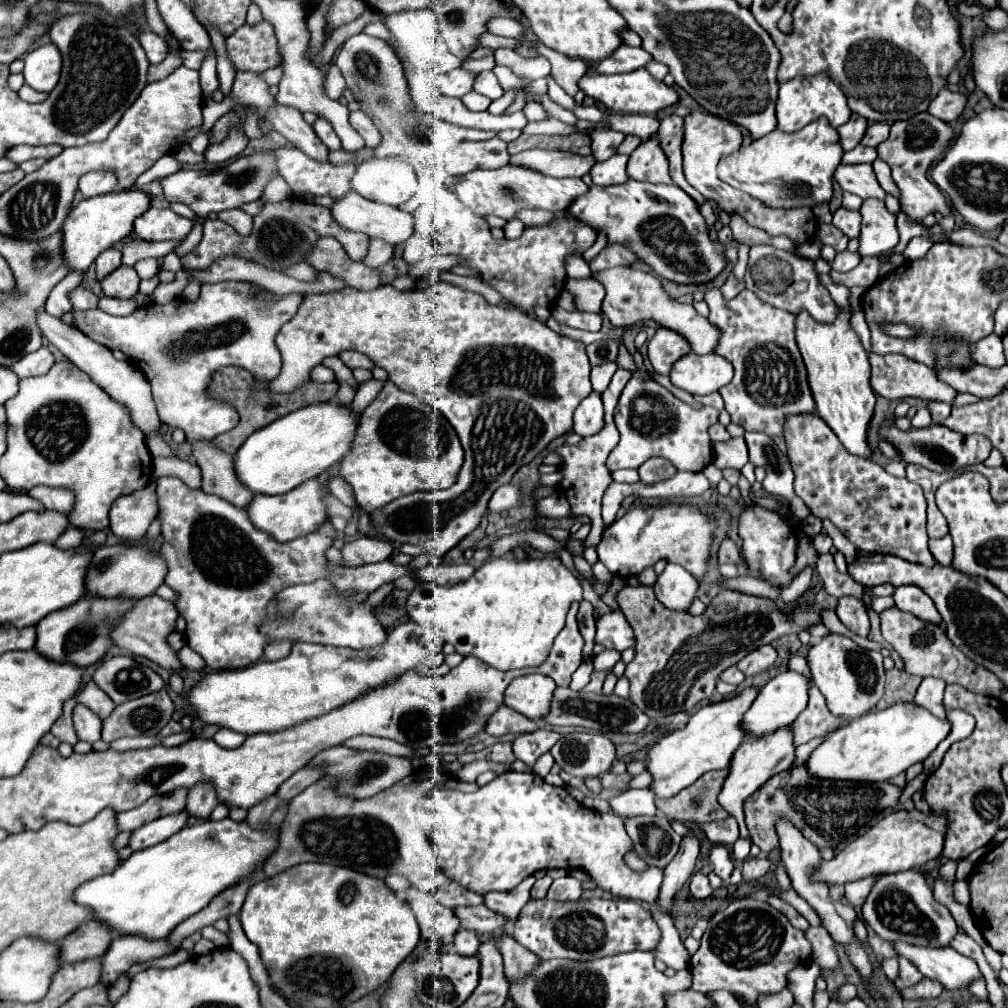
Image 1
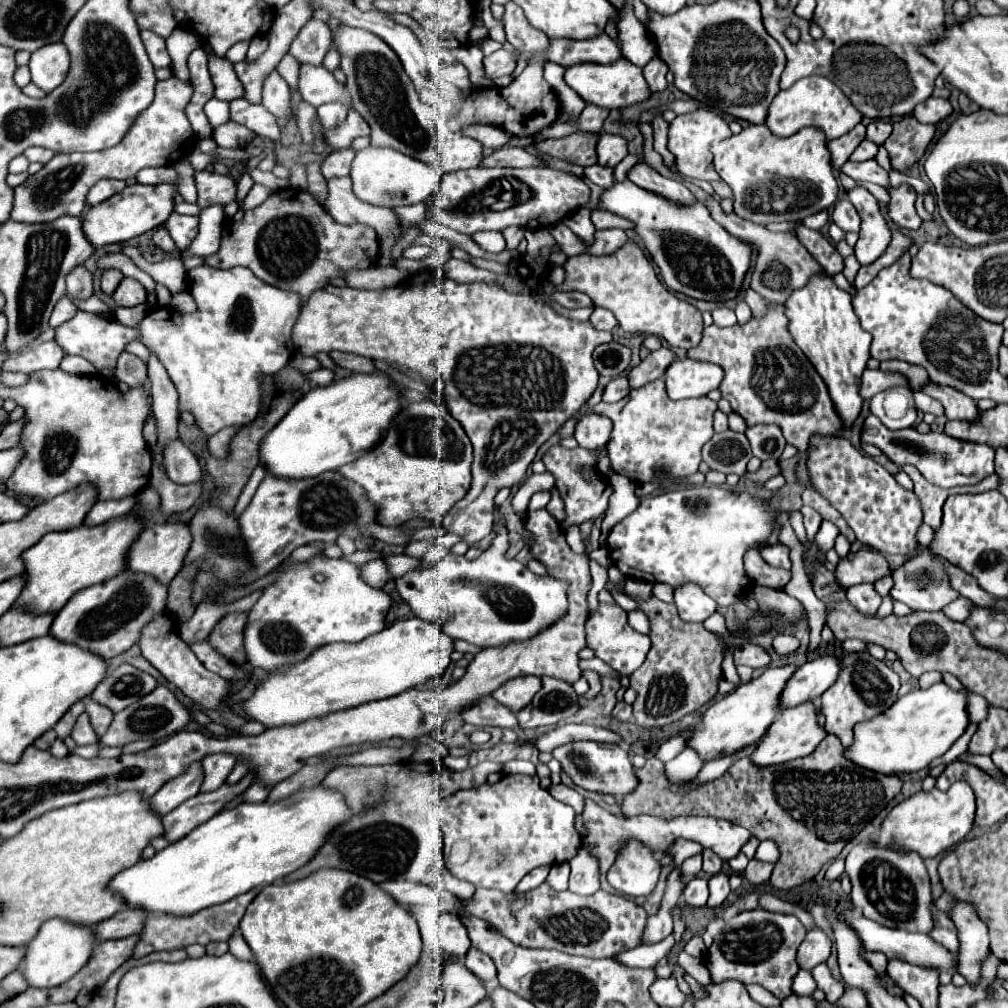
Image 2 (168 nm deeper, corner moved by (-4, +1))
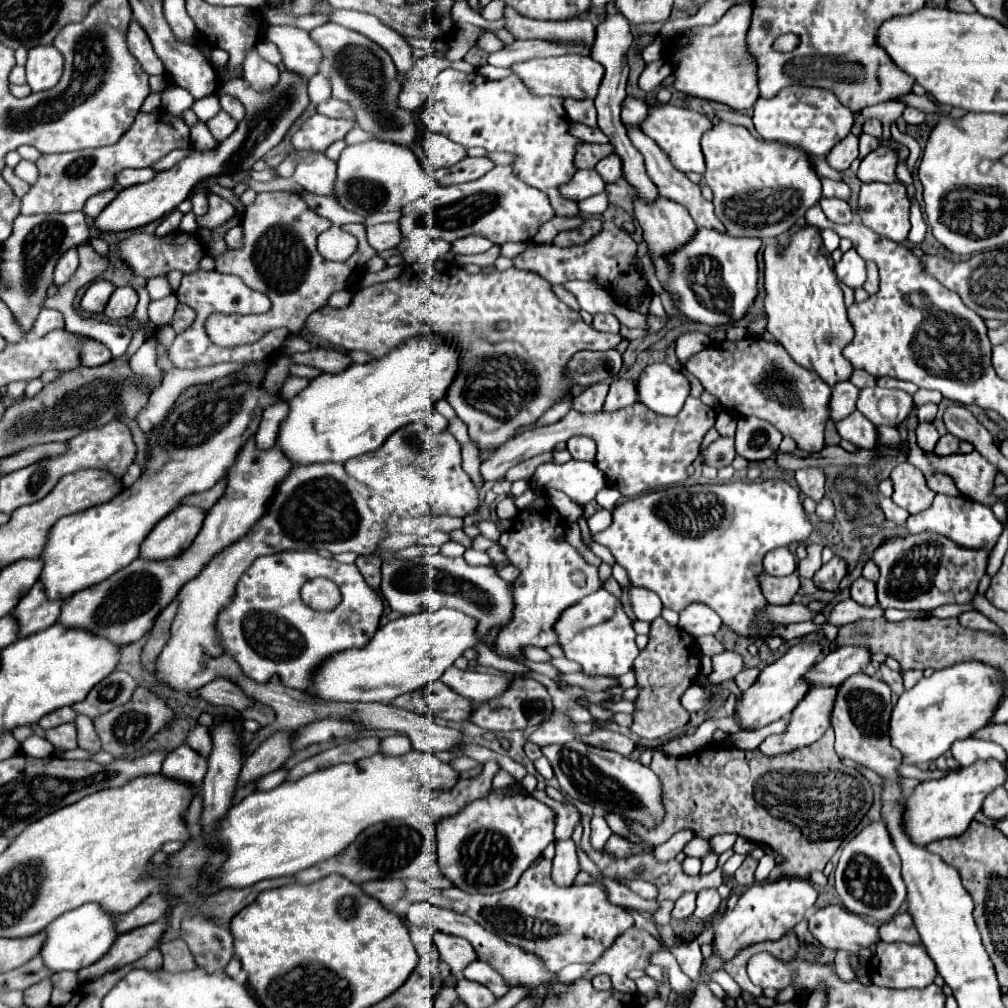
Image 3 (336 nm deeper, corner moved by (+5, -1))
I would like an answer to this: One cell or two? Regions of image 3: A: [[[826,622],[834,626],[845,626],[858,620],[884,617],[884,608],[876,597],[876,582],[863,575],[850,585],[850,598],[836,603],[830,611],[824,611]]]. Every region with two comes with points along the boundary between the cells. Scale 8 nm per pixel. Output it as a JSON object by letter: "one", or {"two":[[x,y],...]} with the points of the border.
{"A":{"two":[[850,598],[862,605],[877,603]]}}

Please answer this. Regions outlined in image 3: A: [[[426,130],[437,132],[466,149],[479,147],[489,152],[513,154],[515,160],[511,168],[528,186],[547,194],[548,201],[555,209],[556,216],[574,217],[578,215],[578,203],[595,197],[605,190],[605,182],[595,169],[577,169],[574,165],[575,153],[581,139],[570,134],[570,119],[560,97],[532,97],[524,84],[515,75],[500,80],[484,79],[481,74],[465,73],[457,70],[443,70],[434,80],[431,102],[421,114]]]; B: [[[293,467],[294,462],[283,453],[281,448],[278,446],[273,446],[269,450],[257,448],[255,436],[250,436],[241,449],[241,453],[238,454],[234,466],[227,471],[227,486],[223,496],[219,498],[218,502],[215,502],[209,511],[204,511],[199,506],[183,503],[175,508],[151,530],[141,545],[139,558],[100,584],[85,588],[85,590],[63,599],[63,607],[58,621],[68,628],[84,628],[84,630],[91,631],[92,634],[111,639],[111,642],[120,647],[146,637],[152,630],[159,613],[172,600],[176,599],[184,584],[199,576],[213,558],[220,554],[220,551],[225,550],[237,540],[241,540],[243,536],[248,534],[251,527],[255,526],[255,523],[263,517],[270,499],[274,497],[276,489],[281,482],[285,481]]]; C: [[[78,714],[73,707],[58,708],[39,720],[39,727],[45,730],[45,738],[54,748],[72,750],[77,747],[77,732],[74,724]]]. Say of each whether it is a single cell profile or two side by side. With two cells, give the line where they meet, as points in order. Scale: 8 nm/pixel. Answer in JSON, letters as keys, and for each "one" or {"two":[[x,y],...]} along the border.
{"A":{"two":[[578,169],[568,181],[561,183],[557,188],[557,193],[561,197],[577,203]]},"B":{"two":[[207,511],[200,530],[181,553],[172,557],[166,557],[163,560],[139,557]]},"C":{"two":[[73,723],[61,723],[45,731]]}}

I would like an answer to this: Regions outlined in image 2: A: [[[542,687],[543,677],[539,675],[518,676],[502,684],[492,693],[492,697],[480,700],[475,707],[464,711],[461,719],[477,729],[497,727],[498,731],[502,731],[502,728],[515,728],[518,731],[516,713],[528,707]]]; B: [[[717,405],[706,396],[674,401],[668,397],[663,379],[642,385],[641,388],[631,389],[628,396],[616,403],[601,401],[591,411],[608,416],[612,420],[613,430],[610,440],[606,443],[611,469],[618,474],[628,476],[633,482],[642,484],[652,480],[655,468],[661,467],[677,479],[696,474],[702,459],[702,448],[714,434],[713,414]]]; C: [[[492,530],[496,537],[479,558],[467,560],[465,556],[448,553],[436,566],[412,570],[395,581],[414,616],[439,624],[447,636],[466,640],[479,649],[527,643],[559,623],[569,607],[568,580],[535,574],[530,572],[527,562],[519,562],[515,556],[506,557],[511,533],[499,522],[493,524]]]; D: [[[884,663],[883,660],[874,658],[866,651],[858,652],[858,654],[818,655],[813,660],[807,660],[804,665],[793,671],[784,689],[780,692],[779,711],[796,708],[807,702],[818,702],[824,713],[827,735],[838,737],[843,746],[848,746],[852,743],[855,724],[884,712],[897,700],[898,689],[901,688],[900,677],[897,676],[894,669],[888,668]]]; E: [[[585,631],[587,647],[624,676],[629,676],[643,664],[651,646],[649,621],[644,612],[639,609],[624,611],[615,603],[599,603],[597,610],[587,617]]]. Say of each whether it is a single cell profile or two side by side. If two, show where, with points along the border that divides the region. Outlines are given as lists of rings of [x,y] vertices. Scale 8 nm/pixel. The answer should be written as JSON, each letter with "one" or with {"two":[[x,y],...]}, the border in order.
{"A":{"two":[[492,697],[504,705],[515,713]]},"B":"one","C":"one","D":{"two":[[837,654],[836,658],[839,666],[837,675],[818,698],[818,701]]},"E":{"two":[[627,611],[626,619],[629,624],[638,631],[648,635]]}}

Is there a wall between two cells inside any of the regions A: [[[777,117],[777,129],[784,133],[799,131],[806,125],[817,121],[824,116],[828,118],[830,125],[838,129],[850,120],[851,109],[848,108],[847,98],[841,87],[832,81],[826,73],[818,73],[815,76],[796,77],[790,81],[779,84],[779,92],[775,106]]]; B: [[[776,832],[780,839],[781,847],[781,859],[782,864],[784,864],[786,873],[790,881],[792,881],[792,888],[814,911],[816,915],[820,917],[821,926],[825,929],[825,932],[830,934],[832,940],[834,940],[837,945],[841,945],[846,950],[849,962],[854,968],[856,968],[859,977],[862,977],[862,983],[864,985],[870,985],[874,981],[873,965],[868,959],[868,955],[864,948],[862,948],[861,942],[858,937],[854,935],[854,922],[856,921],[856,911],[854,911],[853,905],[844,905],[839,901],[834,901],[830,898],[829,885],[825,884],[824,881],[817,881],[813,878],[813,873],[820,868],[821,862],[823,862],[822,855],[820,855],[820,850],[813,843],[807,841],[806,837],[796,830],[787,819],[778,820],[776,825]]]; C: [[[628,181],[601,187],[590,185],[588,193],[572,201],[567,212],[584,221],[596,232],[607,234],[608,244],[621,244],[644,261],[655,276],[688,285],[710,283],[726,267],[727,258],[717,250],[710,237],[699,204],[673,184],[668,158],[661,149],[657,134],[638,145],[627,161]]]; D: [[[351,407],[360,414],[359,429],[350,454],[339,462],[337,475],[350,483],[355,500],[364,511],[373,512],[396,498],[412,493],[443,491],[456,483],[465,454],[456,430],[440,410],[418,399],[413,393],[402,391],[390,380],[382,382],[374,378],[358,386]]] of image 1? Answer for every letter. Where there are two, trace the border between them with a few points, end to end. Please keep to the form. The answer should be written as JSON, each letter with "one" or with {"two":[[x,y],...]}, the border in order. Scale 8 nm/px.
{"A":"one","B":"one","C":{"two":[[629,179],[651,182],[672,184]]},"D":{"two":[[385,382],[374,398],[360,414]]}}

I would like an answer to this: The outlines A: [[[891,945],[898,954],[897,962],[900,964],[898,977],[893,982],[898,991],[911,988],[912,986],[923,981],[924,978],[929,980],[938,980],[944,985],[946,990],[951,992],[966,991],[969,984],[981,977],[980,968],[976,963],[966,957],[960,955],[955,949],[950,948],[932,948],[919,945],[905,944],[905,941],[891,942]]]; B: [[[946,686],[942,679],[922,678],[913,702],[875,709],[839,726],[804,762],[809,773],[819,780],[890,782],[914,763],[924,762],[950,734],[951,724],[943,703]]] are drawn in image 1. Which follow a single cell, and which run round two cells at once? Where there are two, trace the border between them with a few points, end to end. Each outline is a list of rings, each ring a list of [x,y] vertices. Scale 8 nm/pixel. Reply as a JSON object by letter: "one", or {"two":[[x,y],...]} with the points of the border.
{"A":{"two":[[898,958],[900,956],[906,958],[925,977]]},"B":{"two":[[912,702],[923,706],[935,716],[947,718]]}}

